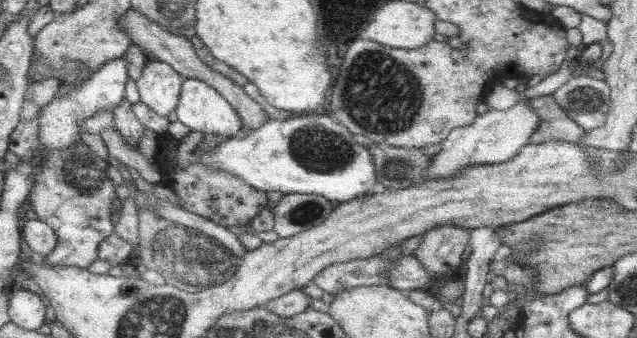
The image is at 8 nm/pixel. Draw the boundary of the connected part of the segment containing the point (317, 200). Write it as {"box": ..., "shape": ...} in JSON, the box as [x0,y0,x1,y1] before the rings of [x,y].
{"box":[273,194,335,238],"shape":[[[284,194],[273,205],[274,227],[280,238],[290,238],[321,224],[335,203],[317,194]]]}

